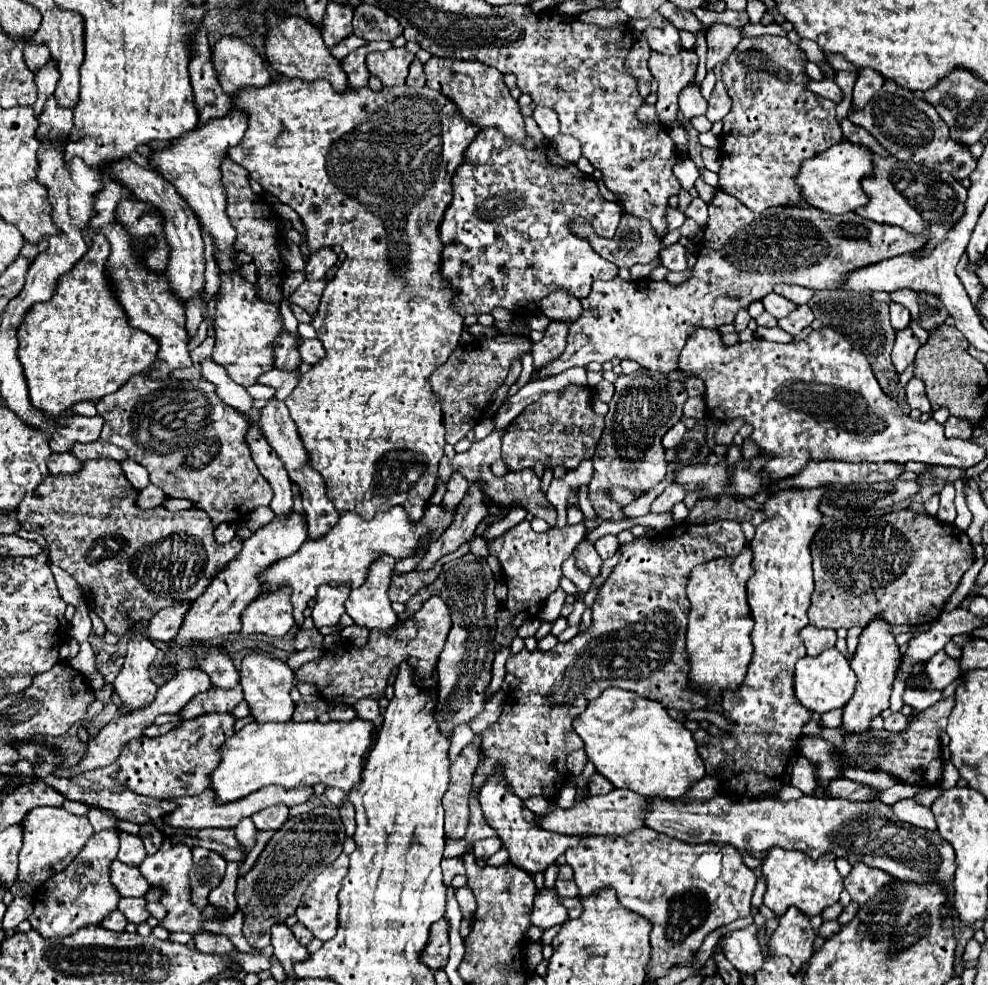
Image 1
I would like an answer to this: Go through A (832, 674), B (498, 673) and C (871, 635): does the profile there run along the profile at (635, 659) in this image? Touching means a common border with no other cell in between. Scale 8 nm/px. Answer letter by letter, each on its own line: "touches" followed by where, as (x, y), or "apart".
A: apart
B: touches (505, 664)
C: apart

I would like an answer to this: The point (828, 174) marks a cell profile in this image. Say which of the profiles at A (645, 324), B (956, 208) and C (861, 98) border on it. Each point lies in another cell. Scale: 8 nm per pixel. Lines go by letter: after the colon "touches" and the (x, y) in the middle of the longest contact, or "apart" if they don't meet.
A: touches (825, 211)
B: touches (860, 183)
C: apart

